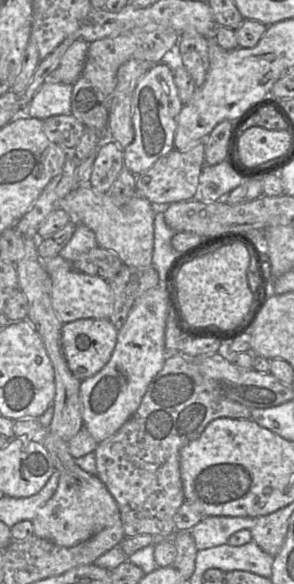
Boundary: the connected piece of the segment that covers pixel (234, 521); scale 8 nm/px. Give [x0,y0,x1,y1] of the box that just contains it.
[191,517,257,551]

